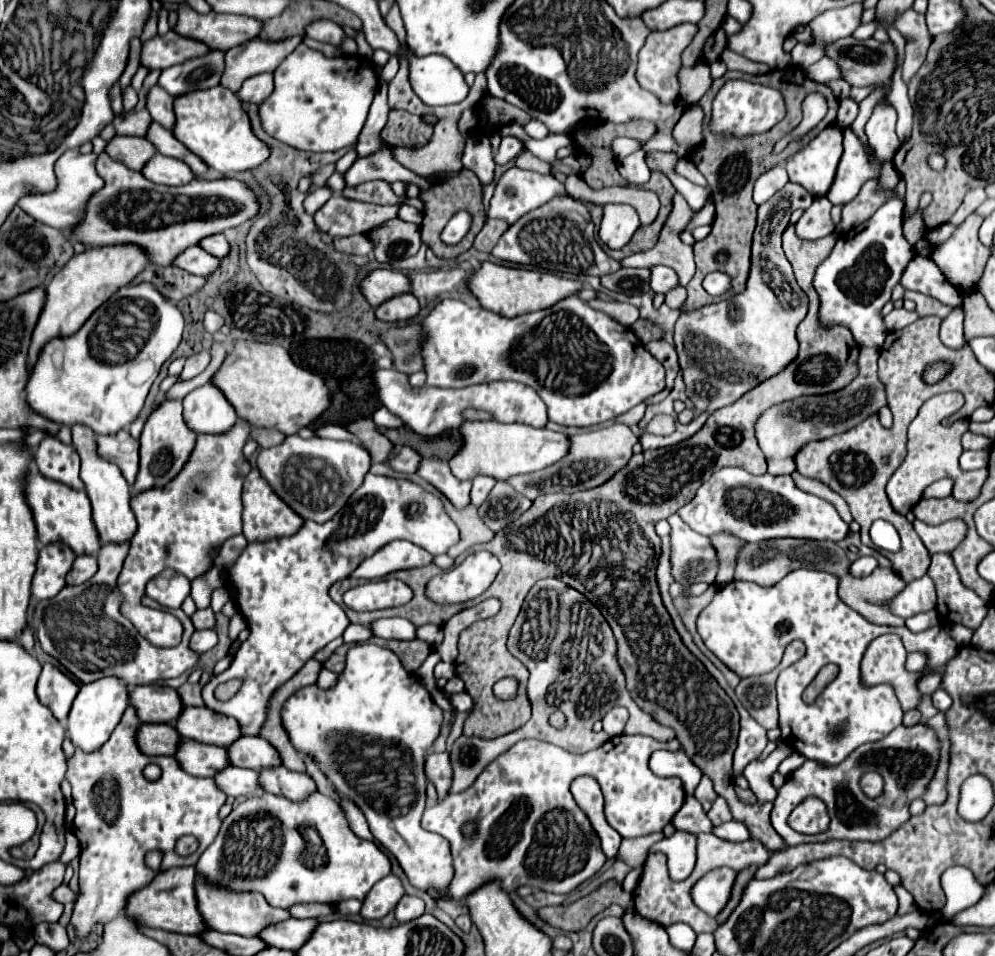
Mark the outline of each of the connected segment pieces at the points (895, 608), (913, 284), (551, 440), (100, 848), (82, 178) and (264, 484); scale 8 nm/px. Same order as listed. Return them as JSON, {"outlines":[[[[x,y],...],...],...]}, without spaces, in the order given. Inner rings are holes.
{"outlines":[[[[929,576],[909,582],[907,588],[903,588],[897,596],[889,600],[889,610],[901,618],[909,618],[919,612],[927,612],[931,608],[936,608],[936,605],[935,584]]],[[[915,256],[909,262],[909,266],[907,266],[899,284],[905,290],[915,290],[915,292],[921,292],[921,294],[935,296],[943,304],[957,306],[963,300],[961,292],[941,274],[939,266],[931,258]]],[[[489,420],[489,422],[465,422],[461,426],[461,434],[463,434],[465,444],[457,452],[457,456],[453,456],[453,460],[449,462],[453,476],[459,480],[473,480],[479,474],[493,476],[495,480],[509,480],[511,476],[517,476],[517,474],[529,474],[529,472],[543,470],[543,468],[559,462],[561,458],[565,458],[571,450],[571,440],[567,434],[553,432],[549,428],[531,428],[525,424],[501,424],[501,422],[493,422],[493,420]]],[[[129,706],[113,730],[111,738],[95,752],[81,752],[75,748],[75,754],[67,760],[67,774],[65,778],[69,780],[73,788],[73,806],[77,810],[75,820],[73,820],[73,834],[79,840],[81,854],[79,854],[79,900],[75,902],[75,910],[71,916],[71,924],[77,926],[77,936],[83,938],[87,936],[97,924],[105,924],[113,920],[115,916],[125,912],[125,904],[129,902],[129,896],[143,890],[153,882],[157,876],[155,870],[147,868],[143,858],[149,850],[161,850],[163,852],[163,862],[159,870],[169,870],[169,868],[181,868],[181,866],[193,866],[201,852],[215,840],[219,828],[221,828],[221,818],[219,810],[227,800],[227,794],[217,788],[213,778],[197,778],[187,774],[181,764],[171,758],[171,756],[145,756],[139,746],[137,746],[137,730],[141,726],[141,720],[137,716],[137,710]],[[149,764],[157,764],[161,768],[161,776],[157,780],[147,780],[143,770]],[[193,834],[199,840],[199,848],[195,854],[189,854],[185,858],[177,856],[173,852],[175,840],[179,836]]],[[[79,150],[65,152],[55,164],[55,172],[57,172],[57,178],[59,178],[57,190],[47,192],[47,194],[25,196],[25,198],[19,200],[19,208],[41,224],[47,224],[47,226],[63,230],[63,232],[73,232],[73,228],[85,218],[89,198],[97,190],[101,190],[101,186],[105,184],[103,178],[95,170],[95,162],[97,162],[97,154],[81,154]]],[[[253,468],[245,480],[243,486],[243,536],[247,538],[247,542],[267,542],[273,538],[287,538],[297,534],[305,520],[293,512],[291,506],[287,506],[277,494],[275,490],[269,486],[269,482],[261,476],[261,472],[257,468]]]]}

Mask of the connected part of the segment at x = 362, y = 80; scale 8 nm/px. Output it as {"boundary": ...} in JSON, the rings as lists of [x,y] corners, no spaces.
{"boundary":[[[303,42],[273,72],[275,90],[261,104],[263,128],[277,140],[311,152],[335,152],[353,146],[367,120],[379,76],[361,56],[327,58]]]}

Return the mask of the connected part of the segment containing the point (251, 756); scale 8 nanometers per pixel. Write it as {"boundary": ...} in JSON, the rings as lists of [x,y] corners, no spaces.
{"boundary":[[[241,736],[241,740],[231,744],[227,750],[233,766],[239,768],[251,768],[259,772],[263,768],[277,768],[283,764],[279,752],[261,736]]]}

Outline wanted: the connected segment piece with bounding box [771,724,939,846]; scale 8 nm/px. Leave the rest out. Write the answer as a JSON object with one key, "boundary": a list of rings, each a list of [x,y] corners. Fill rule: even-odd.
{"boundary":[[[917,724],[911,728],[897,726],[883,740],[863,744],[837,766],[821,768],[817,762],[805,760],[805,764],[795,772],[791,772],[787,776],[787,782],[779,788],[779,796],[773,802],[771,824],[779,832],[779,836],[787,842],[787,846],[797,846],[807,842],[827,842],[827,840],[883,840],[885,836],[893,834],[895,828],[905,824],[905,820],[911,818],[909,804],[925,796],[925,790],[935,776],[937,764],[939,764],[939,740],[931,726],[927,724]],[[877,772],[879,774],[883,772],[883,780],[885,780],[883,794],[881,794],[881,776],[877,776]],[[809,796],[823,800],[827,804],[827,814],[831,818],[829,828],[815,836],[799,834],[787,822],[795,806]]]}

